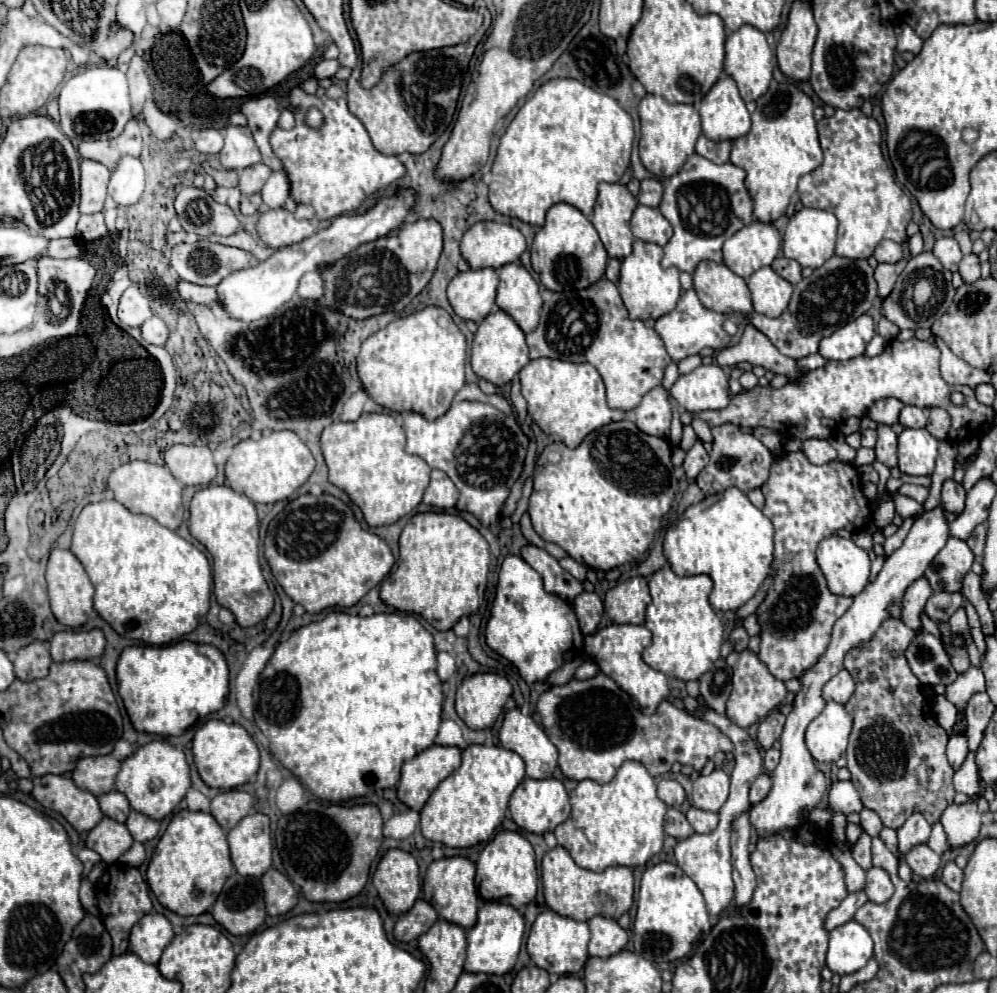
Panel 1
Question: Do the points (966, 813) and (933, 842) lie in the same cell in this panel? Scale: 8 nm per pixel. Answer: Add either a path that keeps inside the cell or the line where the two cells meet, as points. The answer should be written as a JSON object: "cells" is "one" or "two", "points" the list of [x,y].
{"cells":"two","points":[[940,822],[943,825],[946,834],[949,851]]}

